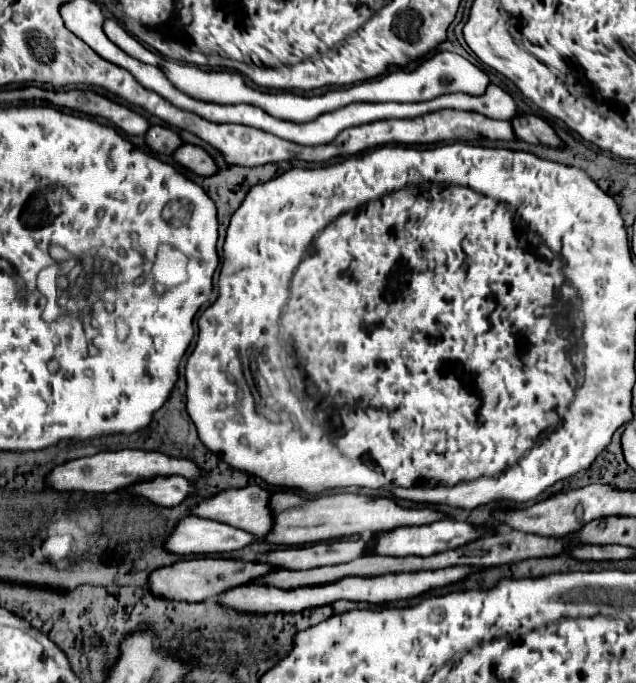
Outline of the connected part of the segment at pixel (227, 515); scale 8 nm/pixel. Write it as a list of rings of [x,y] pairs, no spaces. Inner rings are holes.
[[[250,484],[246,488],[228,488],[228,490],[220,490],[214,496],[208,496],[204,500],[200,500],[198,504],[194,504],[190,508],[190,514],[198,516],[198,518],[210,518],[210,520],[220,520],[224,524],[230,524],[234,528],[246,530],[250,534],[254,534],[256,538],[262,538],[268,534],[268,530],[272,528],[272,514],[268,510],[268,502],[270,502],[270,492],[262,490],[256,484]]]

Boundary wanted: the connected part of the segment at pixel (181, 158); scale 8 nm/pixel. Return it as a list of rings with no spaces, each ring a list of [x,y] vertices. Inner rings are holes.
[[[184,144],[174,152],[174,158],[178,164],[182,164],[184,168],[188,168],[200,176],[212,176],[218,170],[214,158],[200,146]]]

